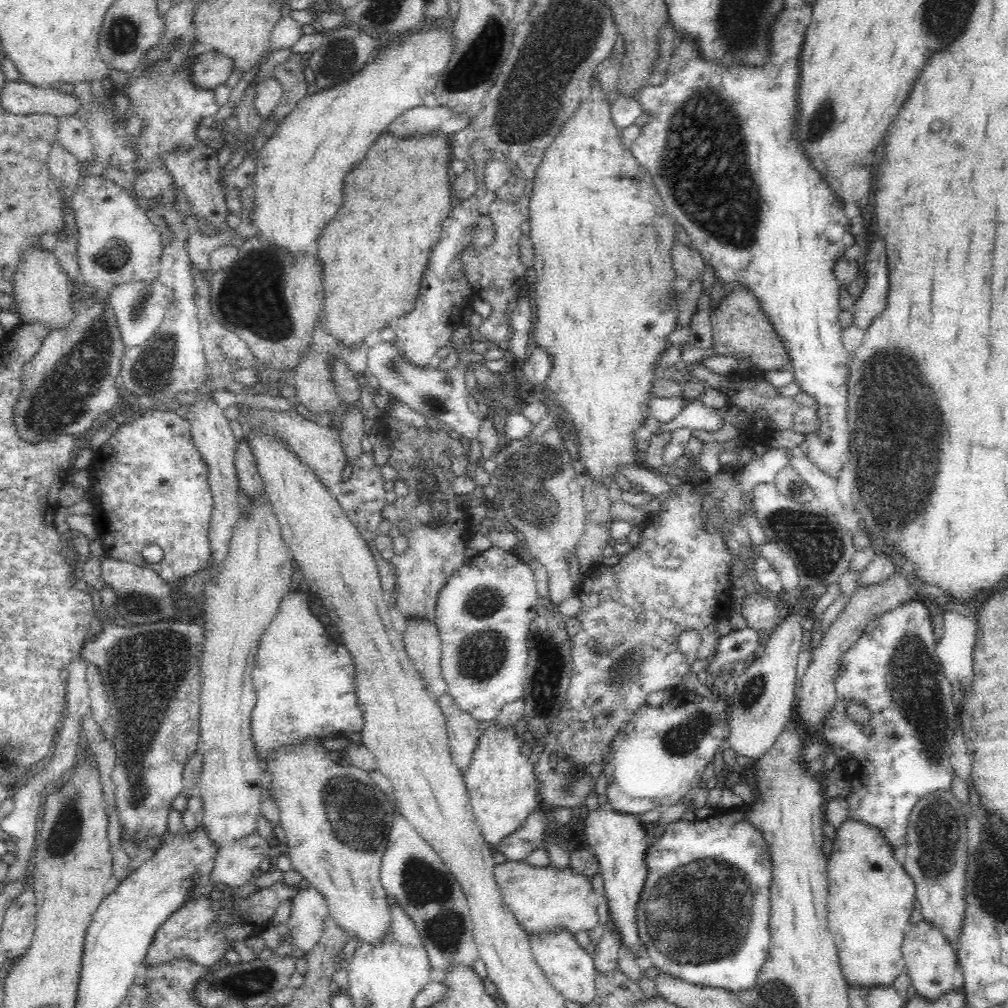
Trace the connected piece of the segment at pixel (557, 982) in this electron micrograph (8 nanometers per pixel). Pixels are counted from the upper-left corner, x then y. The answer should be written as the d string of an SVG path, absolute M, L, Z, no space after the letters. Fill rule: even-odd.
M546 932L542 936L529 936L530 948L536 957L540 969L545 973L554 989L566 1001L572 1001L580 1006L590 1004L596 998L596 971L593 966L593 956L587 954L576 942L570 932Z

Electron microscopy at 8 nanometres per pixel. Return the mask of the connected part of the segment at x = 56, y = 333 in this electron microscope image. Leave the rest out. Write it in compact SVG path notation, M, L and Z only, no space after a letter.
M85 284L84 288L76 289L73 293L71 293L71 307L75 312L73 319L69 322L69 325L65 329L56 329L50 331L48 336L42 342L40 348L38 348L38 352L34 354L30 358L30 360L26 360L24 364L22 364L22 372L20 372L20 383L22 383L22 388L20 388L20 392L18 392L18 400L14 402L14 428L16 428L16 432L18 432L18 436L20 439L26 441L28 444L40 444L40 442L56 440L60 435L75 435L80 434L80 432L84 432L84 430L88 430L90 426L92 426L92 422L98 418L99 414L104 414L104 412L110 412L114 406L118 406L118 389L116 388L116 377L120 374L121 371L121 362L122 357L125 351L124 343L121 339L121 334L119 333L119 328L117 327L117 318L115 317L115 312L111 306L104 306L102 303L98 303L94 297L92 297L92 293L90 293L90 289L88 289Z

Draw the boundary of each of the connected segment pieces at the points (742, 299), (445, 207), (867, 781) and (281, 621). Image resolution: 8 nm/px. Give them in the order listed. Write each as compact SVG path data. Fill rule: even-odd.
M734 287L725 295L710 314L712 327L712 348L714 354L735 357L737 360L748 360L750 366L760 371L777 370L788 365L788 354L778 339L770 319L762 313L762 307L754 293L748 287Z
M381 133L364 158L345 176L342 186L344 204L338 216L324 227L314 252L324 270L326 330L350 350L360 343L371 343L368 340L371 333L394 327L396 320L414 310L430 250L438 242L442 222L454 206L453 197L450 198L452 175L449 170L453 155L448 138L436 133L398 140L388 133Z
M920 599L908 601L900 605L897 609L881 614L875 621L869 622L864 629L864 634L860 636L840 658L841 671L837 679L835 679L837 699L832 710L825 716L826 724L820 729L819 733L819 738L823 743L842 746L842 748L848 752L848 755L843 759L843 775L848 783L850 783L850 790L848 790L848 794L845 797L846 801L848 801L848 818L878 829L878 833L882 833L882 836L886 839L886 843L890 845L892 851L906 844L909 816L914 806L916 806L916 803L920 799L925 799L928 795L934 794L936 791L950 791L954 778L954 769L951 761L952 747L947 740L953 737L954 732L956 732L954 721L959 717L959 710L954 706L949 680L946 678L942 665L936 656L936 640L934 638L932 622L930 622L930 616L928 616L928 610L926 610L926 602L922 604L922 600ZM852 700L865 704L872 711L872 722L870 722L869 731L863 731L861 726L851 722L850 719L848 719L848 715L844 713L845 705L848 704L848 702L852 702Z
M306 589L292 591L291 593L282 600L281 609L278 614L272 619L272 622L268 625L268 628L263 632L262 638L260 639L257 653L255 656L255 667L253 670L253 685L255 686L255 691L257 692L256 704L252 708L252 716L250 716L250 728L251 728L251 738L252 743L254 743L254 751L256 751L256 757L258 757L258 762L260 762L264 768L264 774L266 776L269 774L267 772L267 764L273 759L276 751L279 751L282 747L293 747L294 745L299 745L300 743L305 743L306 741L314 740L318 738L322 740L323 738L328 738L328 735L335 733L344 732L359 732L364 724L364 717L360 707L358 707L357 696L355 693L355 664L352 655L348 652L346 646L336 645L328 632L324 629L324 625L320 623L320 620L314 613L314 608L311 608L308 603L308 591Z

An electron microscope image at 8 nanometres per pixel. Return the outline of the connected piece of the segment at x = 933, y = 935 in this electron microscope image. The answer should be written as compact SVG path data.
M921 921L916 928L910 926L903 942L902 954L917 996L932 1004L938 998L954 992L953 988L962 986L962 980L954 977L959 966L956 952L956 947L947 944L940 930L933 928L928 921Z

